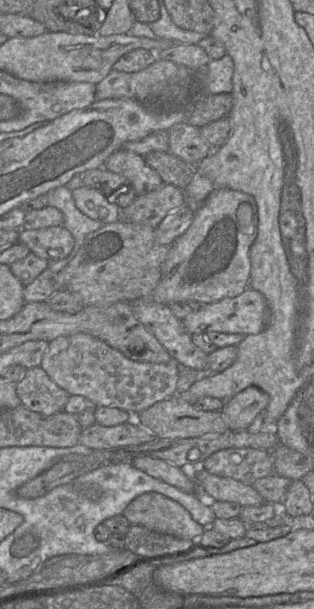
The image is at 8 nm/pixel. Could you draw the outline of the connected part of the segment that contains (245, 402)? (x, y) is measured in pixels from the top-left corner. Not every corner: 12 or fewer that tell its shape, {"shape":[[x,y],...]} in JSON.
{"shape":[[249,386],[225,401],[228,430],[247,430],[269,404]]}

